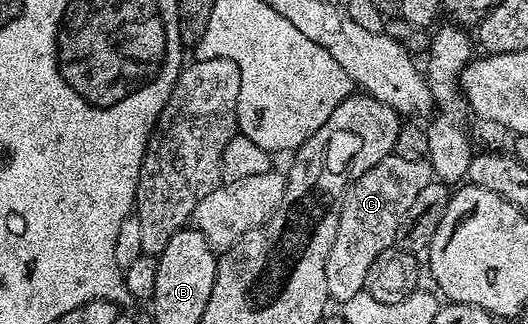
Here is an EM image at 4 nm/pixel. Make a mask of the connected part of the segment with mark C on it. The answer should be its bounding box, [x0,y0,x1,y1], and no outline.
[326,153,433,304]

